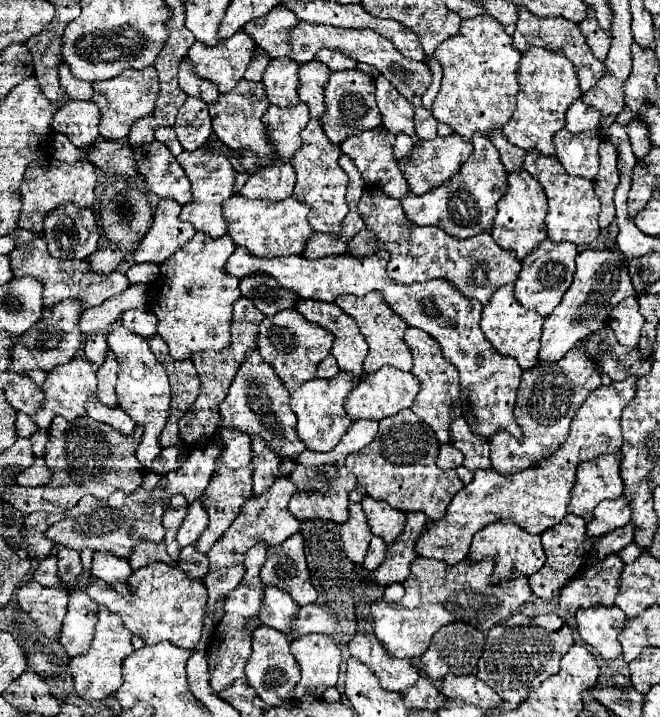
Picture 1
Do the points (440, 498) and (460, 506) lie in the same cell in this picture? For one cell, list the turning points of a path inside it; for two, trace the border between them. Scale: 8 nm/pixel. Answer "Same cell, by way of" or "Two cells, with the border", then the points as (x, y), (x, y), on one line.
Two cells, with the border (428, 519), (440, 520), (440, 518), (443, 518), (446, 515), (446, 510), (452, 498), (465, 485)

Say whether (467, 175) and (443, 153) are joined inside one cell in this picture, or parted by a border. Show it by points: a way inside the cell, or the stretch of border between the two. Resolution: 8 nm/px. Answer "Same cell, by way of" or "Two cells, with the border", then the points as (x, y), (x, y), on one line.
Two cells, with the border (427, 192), (452, 179), (452, 176), (458, 172), (459, 167), (472, 155), (473, 144), (471, 142)

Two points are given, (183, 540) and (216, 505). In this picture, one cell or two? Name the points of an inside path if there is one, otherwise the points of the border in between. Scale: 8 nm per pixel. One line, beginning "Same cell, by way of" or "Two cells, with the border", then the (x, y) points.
Two cells, with the border (195, 545), (209, 524), (208, 511), (199, 501)

